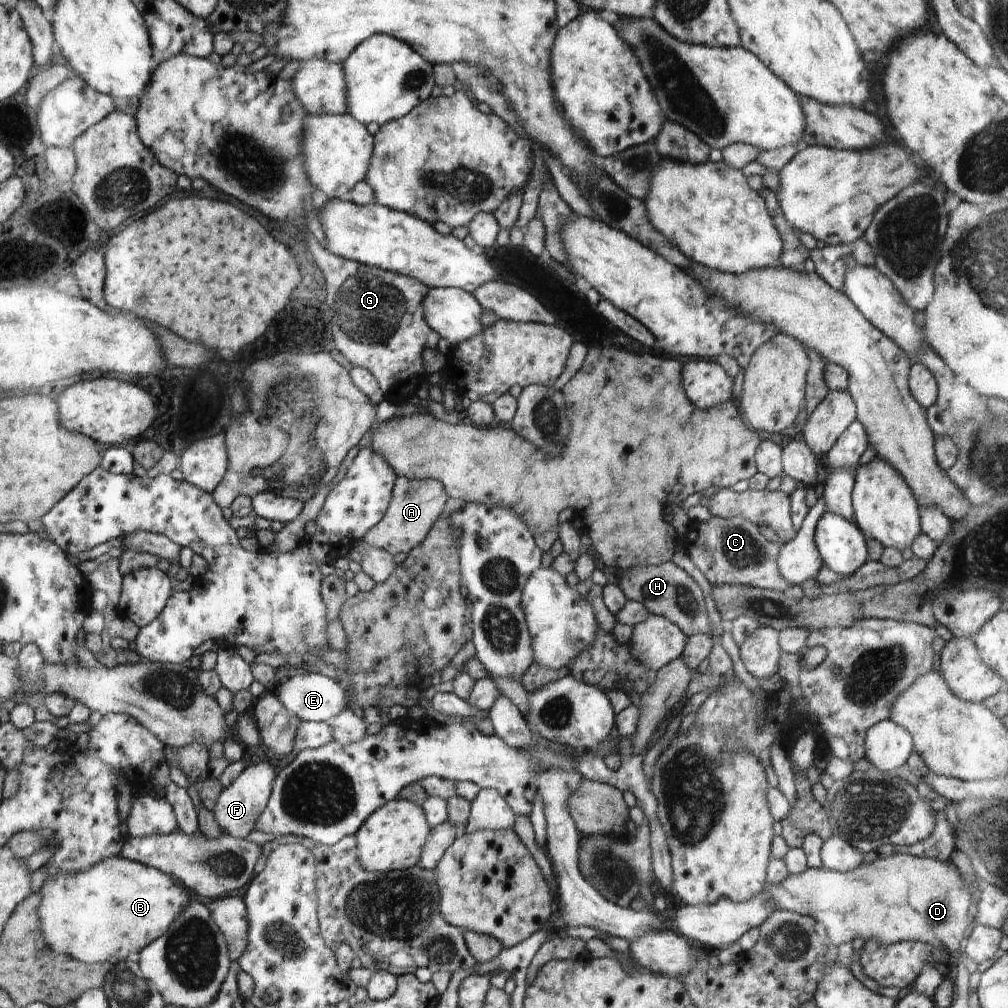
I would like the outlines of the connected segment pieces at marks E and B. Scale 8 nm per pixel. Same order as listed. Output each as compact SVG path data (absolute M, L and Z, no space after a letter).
M320 673L299 674L280 682L275 693L282 701L284 708L301 721L328 722L337 717L346 708L346 694L338 681L330 680Z
M122 856L110 857L100 862L98 865L94 865L92 869L87 870L85 873L66 873L57 879L52 879L50 875L48 876L48 880L46 880L42 885L40 893L41 906L40 910L38 910L38 914L41 928L42 930L46 930L46 938L44 938L45 941L56 952L63 955L70 955L70 958L77 958L80 962L86 964L104 964L104 962L110 962L114 965L117 962L124 961L130 956L137 957L141 950L144 949L144 946L152 944L158 937L161 937L162 934L168 932L173 922L181 916L184 910L186 910L188 900L190 900L190 896L186 894L186 890L184 890L180 884L172 882L170 875L166 876L166 873L158 870L157 868L146 866L145 864L136 861L131 861L130 859Z

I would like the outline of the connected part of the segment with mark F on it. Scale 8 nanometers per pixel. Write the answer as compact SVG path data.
M263 760L256 765L248 763L238 778L221 790L212 811L216 824L221 828L223 834L237 839L247 838L248 834L255 829L257 818L268 805L274 781L276 781L276 776L272 761Z

